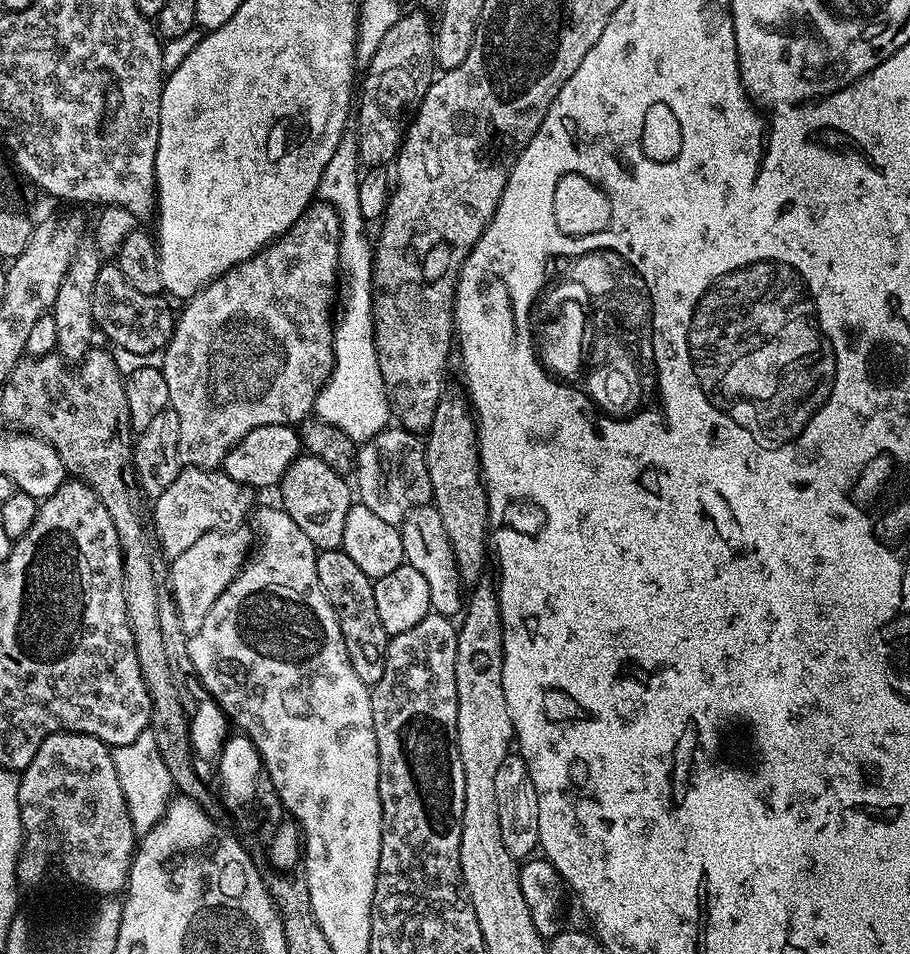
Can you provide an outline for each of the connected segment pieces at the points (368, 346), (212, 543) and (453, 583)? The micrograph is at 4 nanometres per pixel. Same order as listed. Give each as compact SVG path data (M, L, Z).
M345 134L340 137L338 150L334 150L334 158L326 162L326 170L322 170L318 196L323 203L332 205L340 216L340 270L338 273L342 283L338 288L338 308L341 308L340 317L335 317L334 331L332 333L332 373L327 382L320 387L314 409L315 419L326 422L331 428L342 430L354 442L372 440L380 431L390 424L390 409L388 395L382 382L382 370L378 366L376 353L376 325L372 319L372 257L374 244L368 241L366 221L362 216L358 202L359 182L361 179L362 163L356 137Z
M247 527L235 528L232 532L207 532L190 546L190 550L182 550L170 564L172 584L170 591L177 604L178 616L182 622L182 630L191 637L202 630L202 622L206 622L206 614L210 614L210 606L218 602L222 590L234 582L250 556L254 544L254 536L247 532Z
M427 504L408 511L398 527L402 538L405 563L426 579L433 611L449 618L455 617L454 614L457 615L463 607L464 594L460 592L462 585L454 562L452 543L446 537L442 518L439 517L435 505Z

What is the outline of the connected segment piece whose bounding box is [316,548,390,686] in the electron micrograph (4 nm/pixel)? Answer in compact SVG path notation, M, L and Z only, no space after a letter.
M340 548L323 549L316 557L316 565L318 582L322 582L322 590L338 618L338 630L342 630L342 642L346 642L350 666L354 666L354 674L358 674L364 684L374 686L382 678L382 670L386 670L390 639L386 626L382 626L382 618L378 618L378 606L374 603L374 581L362 574L354 558Z

